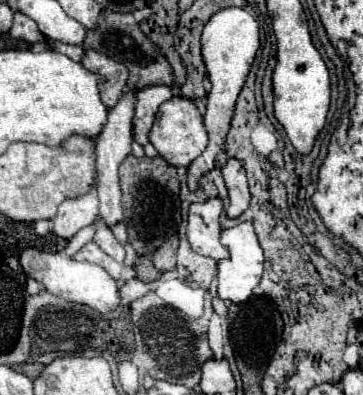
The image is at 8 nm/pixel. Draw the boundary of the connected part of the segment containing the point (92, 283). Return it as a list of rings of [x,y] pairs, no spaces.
[[[27,248],[21,254],[21,266],[31,278],[41,282],[51,294],[55,294],[61,300],[87,304],[89,308],[93,308],[101,314],[115,310],[121,302],[117,282],[101,266],[97,266],[93,262],[77,262],[61,252],[41,252],[37,248]]]

